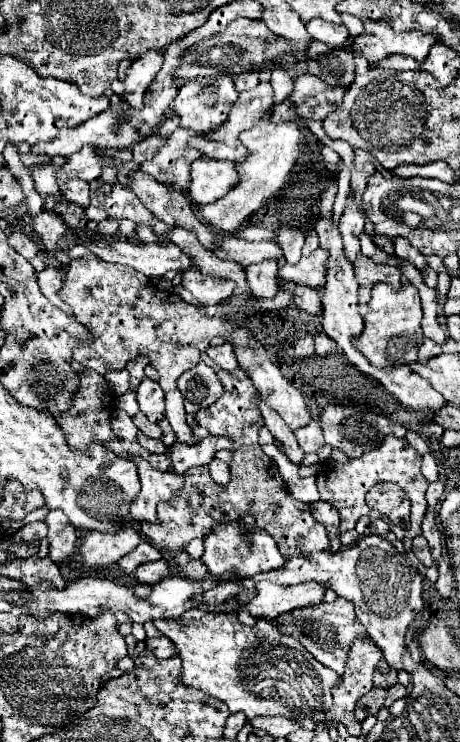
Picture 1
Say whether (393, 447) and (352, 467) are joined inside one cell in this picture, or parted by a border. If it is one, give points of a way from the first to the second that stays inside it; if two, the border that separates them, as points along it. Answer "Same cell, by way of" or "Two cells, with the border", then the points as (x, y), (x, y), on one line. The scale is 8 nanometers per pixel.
Same cell, by way of (358, 467)

